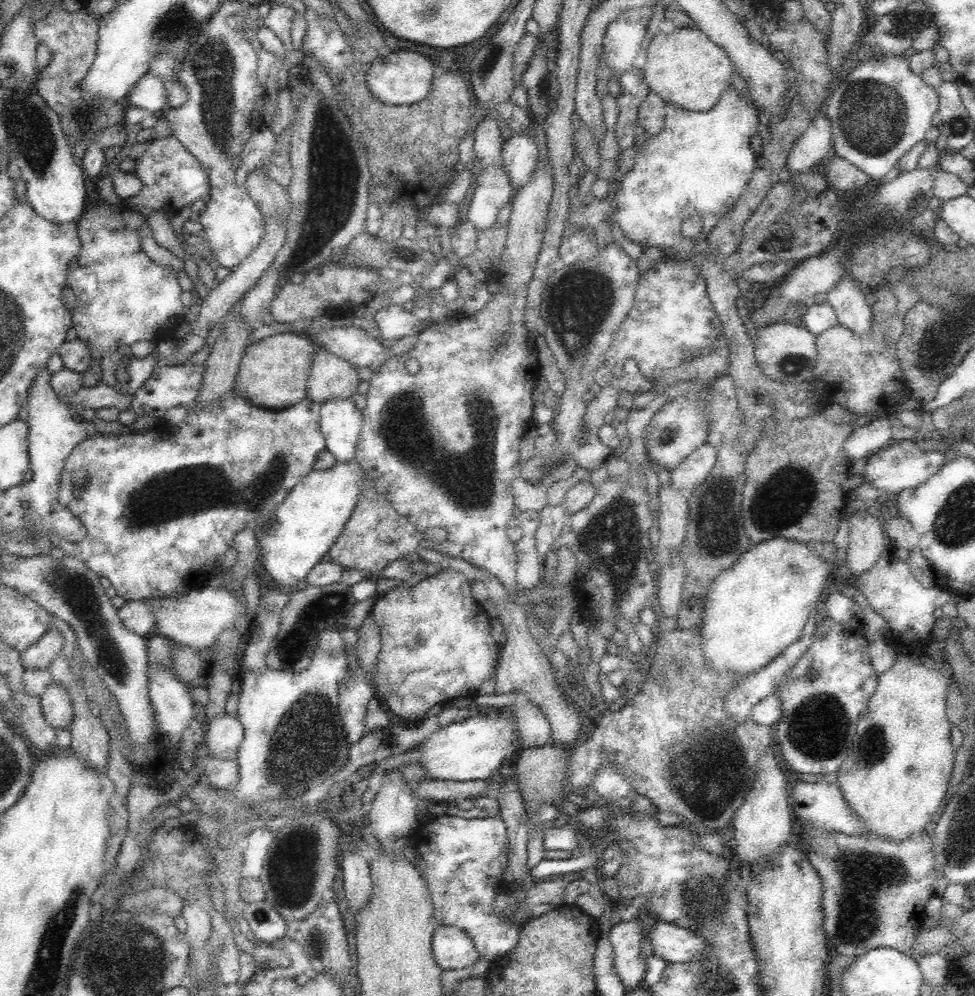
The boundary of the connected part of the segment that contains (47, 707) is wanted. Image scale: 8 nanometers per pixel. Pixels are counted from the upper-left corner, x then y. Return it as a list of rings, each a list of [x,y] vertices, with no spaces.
[[[52,681],[40,698],[41,711],[48,724],[56,730],[70,729],[74,720],[71,693],[63,684]]]

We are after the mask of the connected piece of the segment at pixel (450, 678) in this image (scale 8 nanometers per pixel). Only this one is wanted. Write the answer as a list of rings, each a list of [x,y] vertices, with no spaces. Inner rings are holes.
[[[455,569],[438,571],[413,587],[398,586],[379,595],[371,616],[381,635],[377,672],[371,677],[376,697],[396,715],[406,720],[420,720],[434,705],[448,705],[460,696],[472,698],[481,685],[497,672],[500,644],[489,632],[491,619],[482,603],[471,593],[471,580]]]

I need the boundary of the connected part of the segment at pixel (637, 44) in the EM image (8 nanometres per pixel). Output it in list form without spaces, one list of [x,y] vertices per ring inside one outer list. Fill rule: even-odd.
[[[647,7],[627,8],[607,26],[603,53],[612,74],[621,71],[627,76],[633,70],[632,64],[642,48],[650,17]]]

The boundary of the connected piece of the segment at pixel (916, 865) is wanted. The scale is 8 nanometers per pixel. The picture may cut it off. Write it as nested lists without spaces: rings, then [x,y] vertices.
[[[802,822],[802,824],[804,824],[802,840],[810,846],[806,856],[821,878],[823,927],[828,945],[834,946],[836,954],[851,957],[859,957],[860,954],[866,954],[869,950],[877,948],[895,948],[907,955],[915,956],[917,954],[913,950],[915,936],[927,922],[926,902],[937,894],[932,887],[938,876],[932,838],[924,831],[898,842],[868,832],[847,835],[816,827],[814,823]]]

